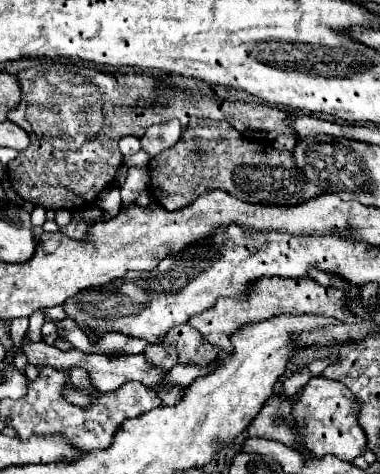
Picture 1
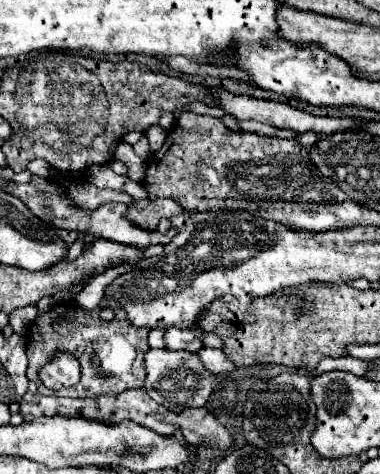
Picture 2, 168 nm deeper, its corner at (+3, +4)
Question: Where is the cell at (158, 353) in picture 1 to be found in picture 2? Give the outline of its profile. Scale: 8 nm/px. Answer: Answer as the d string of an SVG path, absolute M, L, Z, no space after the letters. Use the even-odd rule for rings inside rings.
M198 317L192 327L184 327L184 329L170 327L164 335L166 349L170 349L170 351L182 351L182 349L184 351L200 351L204 347L202 335L204 335L204 331L198 327Z

